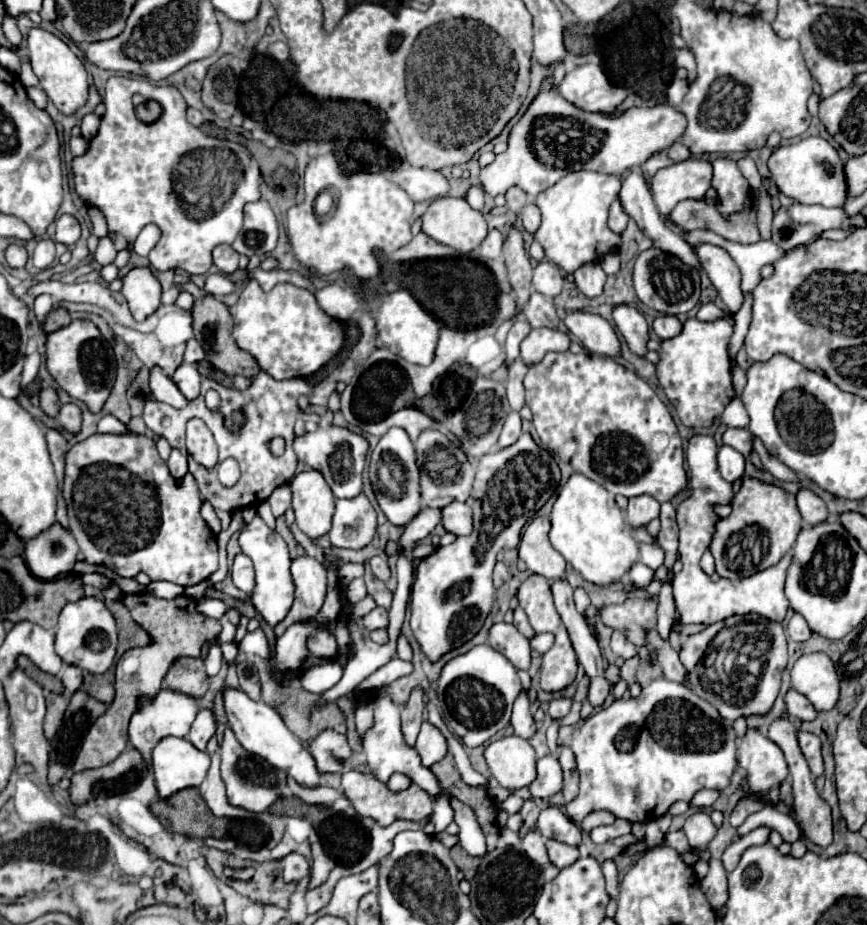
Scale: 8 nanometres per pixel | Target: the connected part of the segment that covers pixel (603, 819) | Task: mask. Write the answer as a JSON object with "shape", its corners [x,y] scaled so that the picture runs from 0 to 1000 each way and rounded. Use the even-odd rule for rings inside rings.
{"shape":[[[682,878],[682,880],[677,880],[675,884],[672,884],[672,889],[670,889],[670,895],[675,897],[675,899],[679,899],[682,895],[686,895],[686,893],[700,893],[700,891],[707,891],[709,889],[709,882],[705,882],[705,878]]]}

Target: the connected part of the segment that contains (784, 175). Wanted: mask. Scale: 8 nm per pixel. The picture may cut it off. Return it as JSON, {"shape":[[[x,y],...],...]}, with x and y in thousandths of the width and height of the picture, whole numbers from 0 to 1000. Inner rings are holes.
{"shape":[[[935,147],[912,158],[899,158],[887,171],[889,192],[899,208],[922,221],[947,221],[952,225],[972,225],[977,218],[977,192],[972,190],[972,173],[965,162],[949,149]]]}

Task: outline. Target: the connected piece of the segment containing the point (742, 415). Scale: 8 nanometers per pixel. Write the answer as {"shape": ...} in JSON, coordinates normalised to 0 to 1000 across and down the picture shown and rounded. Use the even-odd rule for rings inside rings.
{"shape":[[[845,430],[841,435],[841,439],[836,441],[836,445],[832,448],[834,458],[839,458],[841,463],[859,463],[864,458],[864,450],[855,437],[852,430]]]}

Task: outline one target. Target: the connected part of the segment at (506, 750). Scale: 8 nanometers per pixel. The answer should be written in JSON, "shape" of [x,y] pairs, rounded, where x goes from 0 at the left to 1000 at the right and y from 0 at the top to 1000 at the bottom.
{"shape":[[[585,796],[566,802],[559,811],[559,822],[569,841],[585,854],[610,850],[619,839],[617,811],[599,796]]]}

